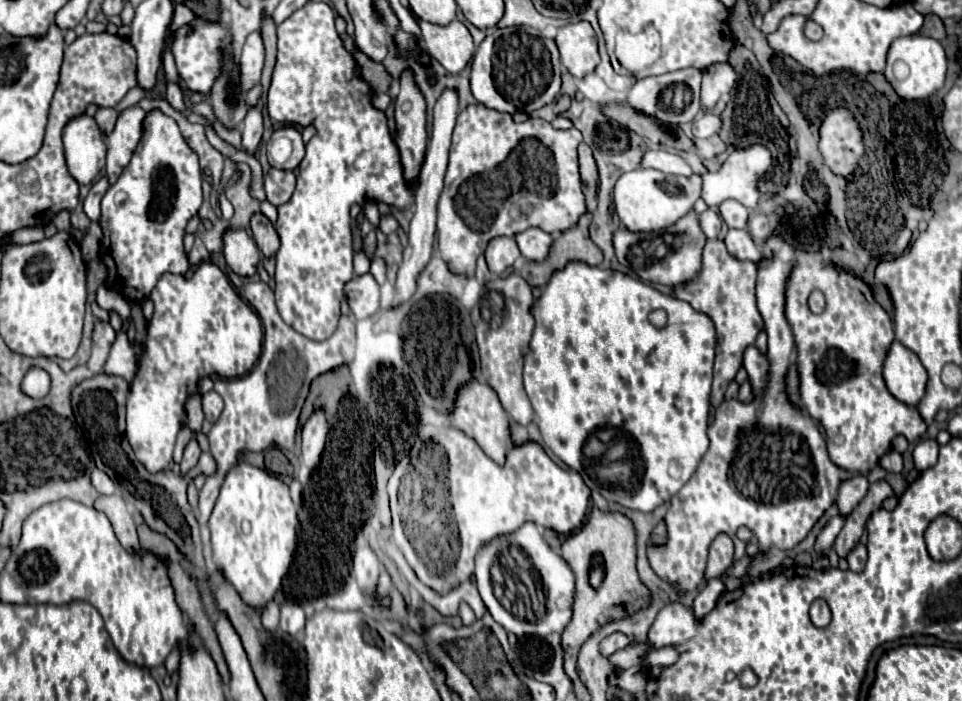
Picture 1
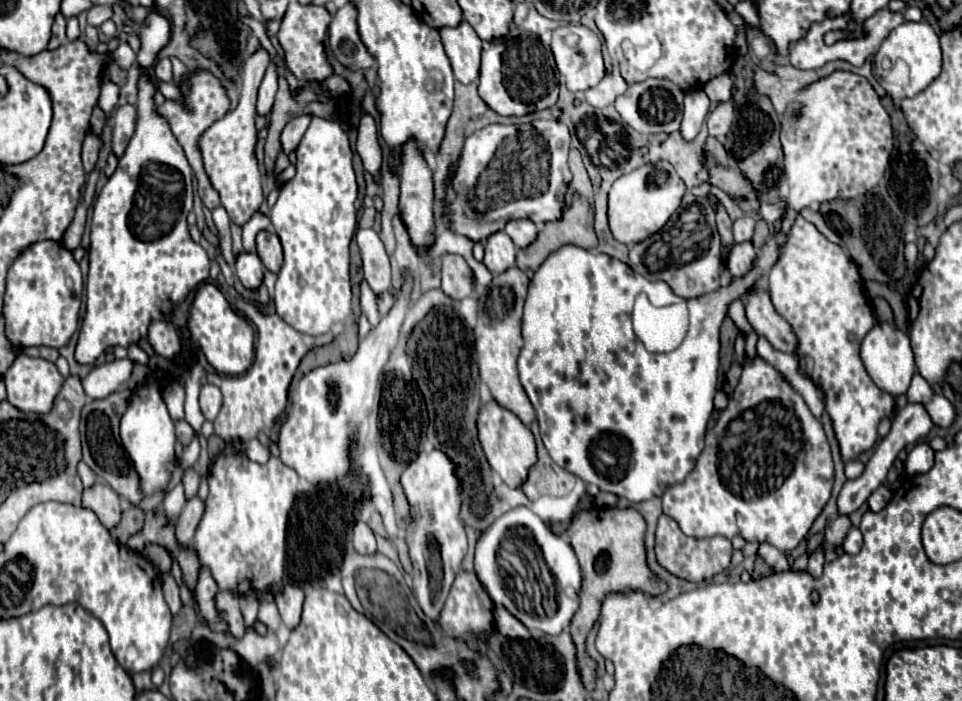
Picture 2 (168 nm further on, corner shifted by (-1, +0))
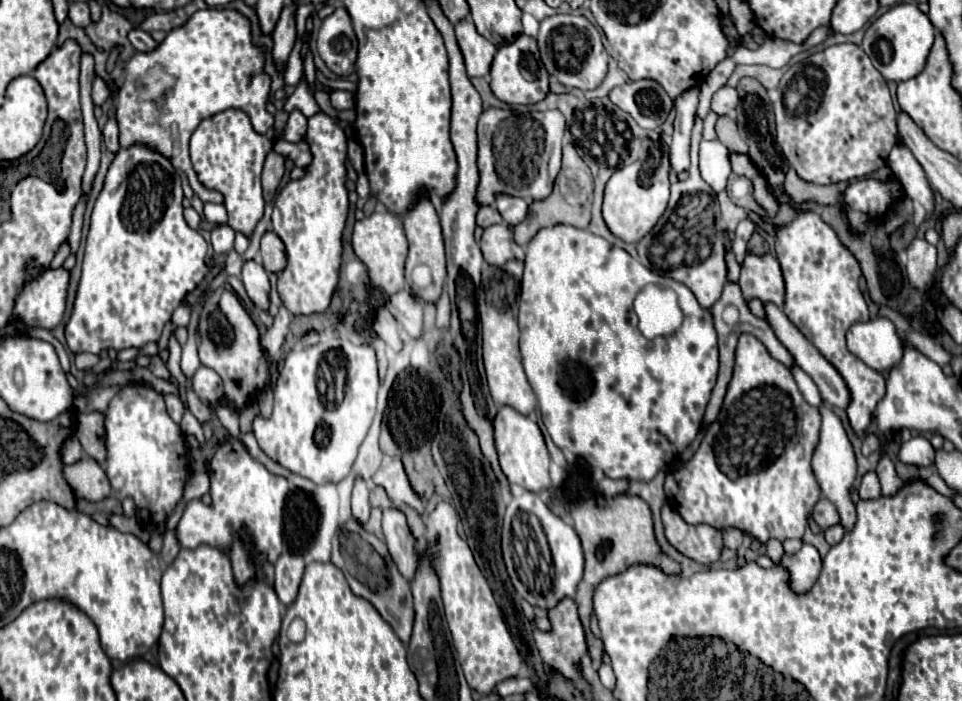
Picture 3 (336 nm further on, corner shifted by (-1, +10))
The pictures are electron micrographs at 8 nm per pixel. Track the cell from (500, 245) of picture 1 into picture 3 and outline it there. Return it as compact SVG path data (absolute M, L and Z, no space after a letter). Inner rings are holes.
M495 224L485 228L481 236L481 252L485 262L491 266L503 266L507 260L513 258L511 234L507 224Z

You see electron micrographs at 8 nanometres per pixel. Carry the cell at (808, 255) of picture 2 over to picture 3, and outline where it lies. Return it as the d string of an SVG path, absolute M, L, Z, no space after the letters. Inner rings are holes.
M797 212L795 220L787 228L777 230L775 250L787 286L783 310L787 318L801 330L801 334L845 378L851 390L851 406L847 408L849 422L857 436L865 436L871 414L879 398L883 398L885 380L879 372L855 358L845 346L845 332L849 326L869 320L869 310L857 284L861 268L855 256L839 242L833 228L825 224L817 212Z

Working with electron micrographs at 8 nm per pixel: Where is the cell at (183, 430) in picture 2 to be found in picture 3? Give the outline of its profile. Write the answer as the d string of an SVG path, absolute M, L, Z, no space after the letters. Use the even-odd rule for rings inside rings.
M165 394L165 404L167 404L167 412L175 422L181 422L183 418L183 402L179 400L179 396L175 394Z

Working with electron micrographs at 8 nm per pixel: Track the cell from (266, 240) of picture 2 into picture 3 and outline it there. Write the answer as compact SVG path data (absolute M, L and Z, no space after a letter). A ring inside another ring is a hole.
M267 232L263 238L261 238L261 256L263 256L263 268L267 272L281 272L287 264L285 260L285 246L281 242L281 238L275 234L275 232Z

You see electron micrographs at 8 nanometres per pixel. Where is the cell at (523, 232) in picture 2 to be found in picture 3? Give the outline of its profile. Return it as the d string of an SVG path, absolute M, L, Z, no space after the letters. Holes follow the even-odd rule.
M497 194L495 196L495 208L501 212L503 220L511 226L523 222L523 218L527 216L527 200L517 198L517 196L507 196L507 194Z

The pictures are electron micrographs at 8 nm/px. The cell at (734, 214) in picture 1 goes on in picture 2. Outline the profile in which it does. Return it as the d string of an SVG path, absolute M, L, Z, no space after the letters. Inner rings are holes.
M743 216L743 218L735 220L733 222L733 238L735 238L735 242L751 240L753 228L755 228L755 220L751 216Z

